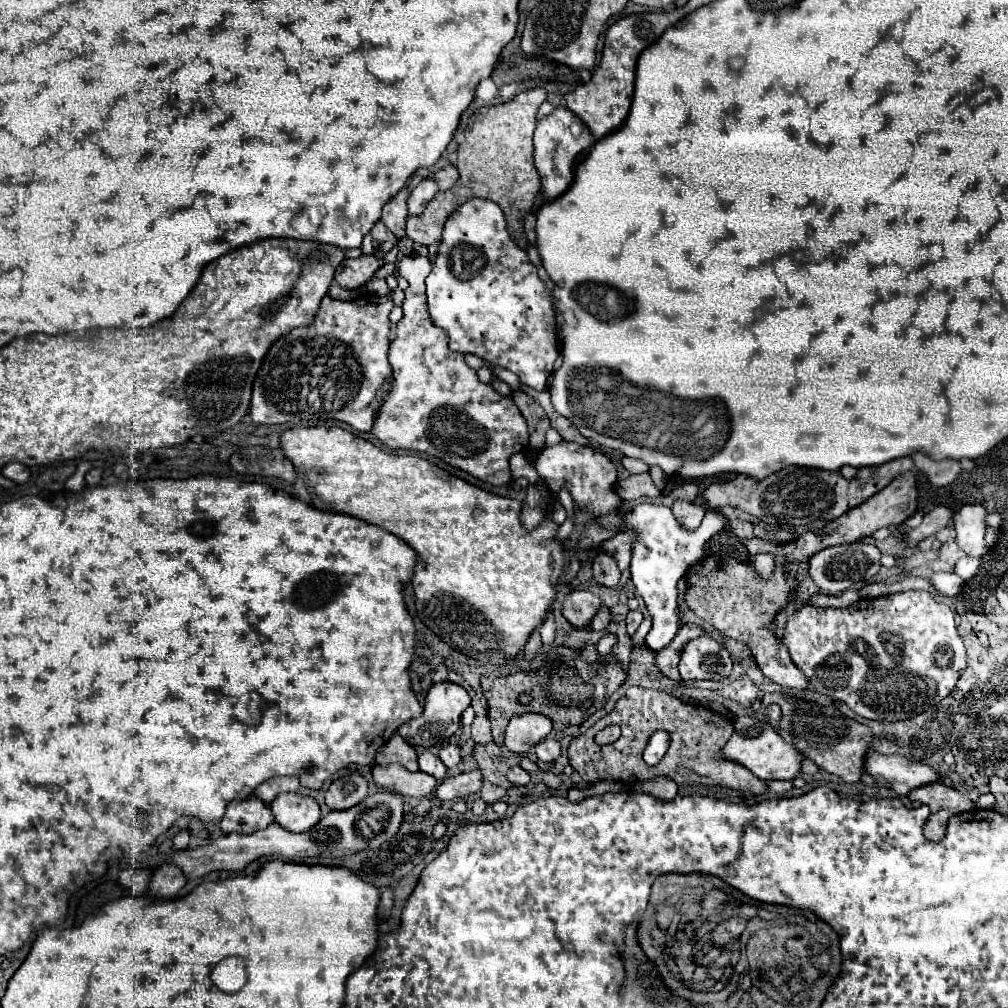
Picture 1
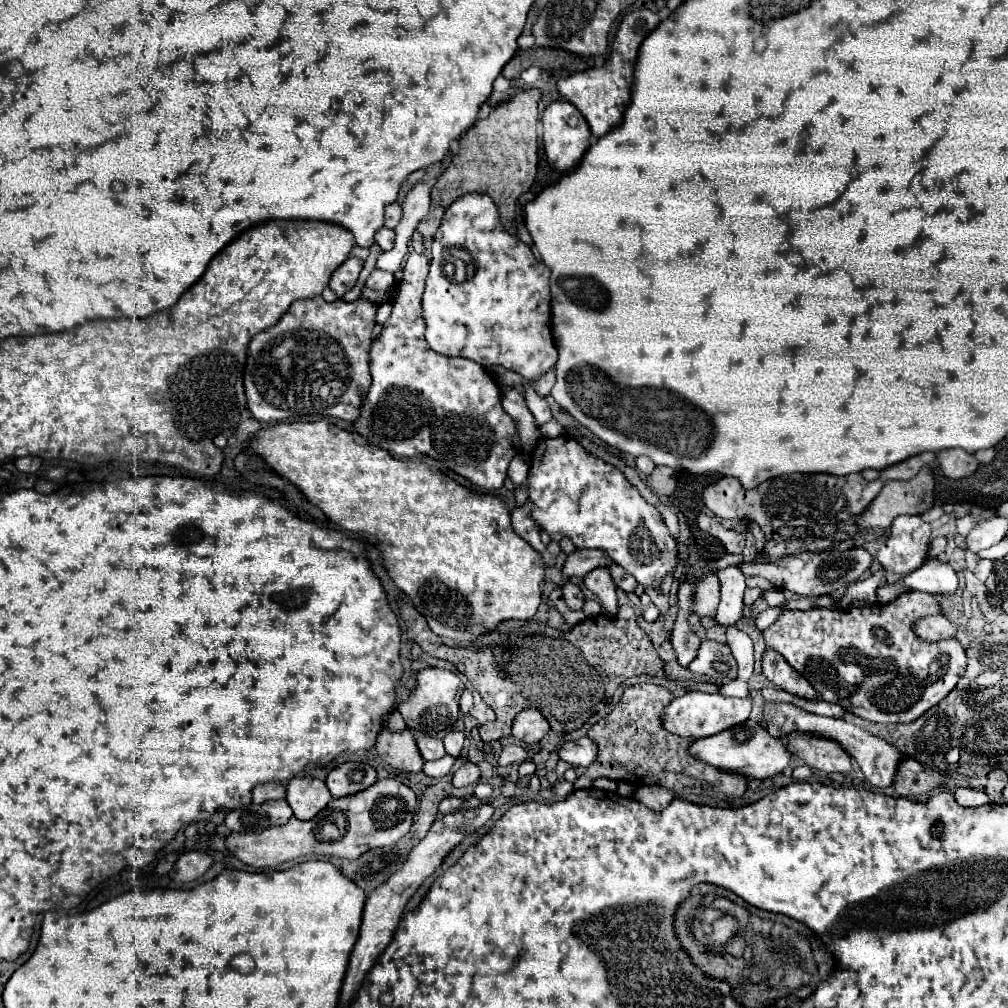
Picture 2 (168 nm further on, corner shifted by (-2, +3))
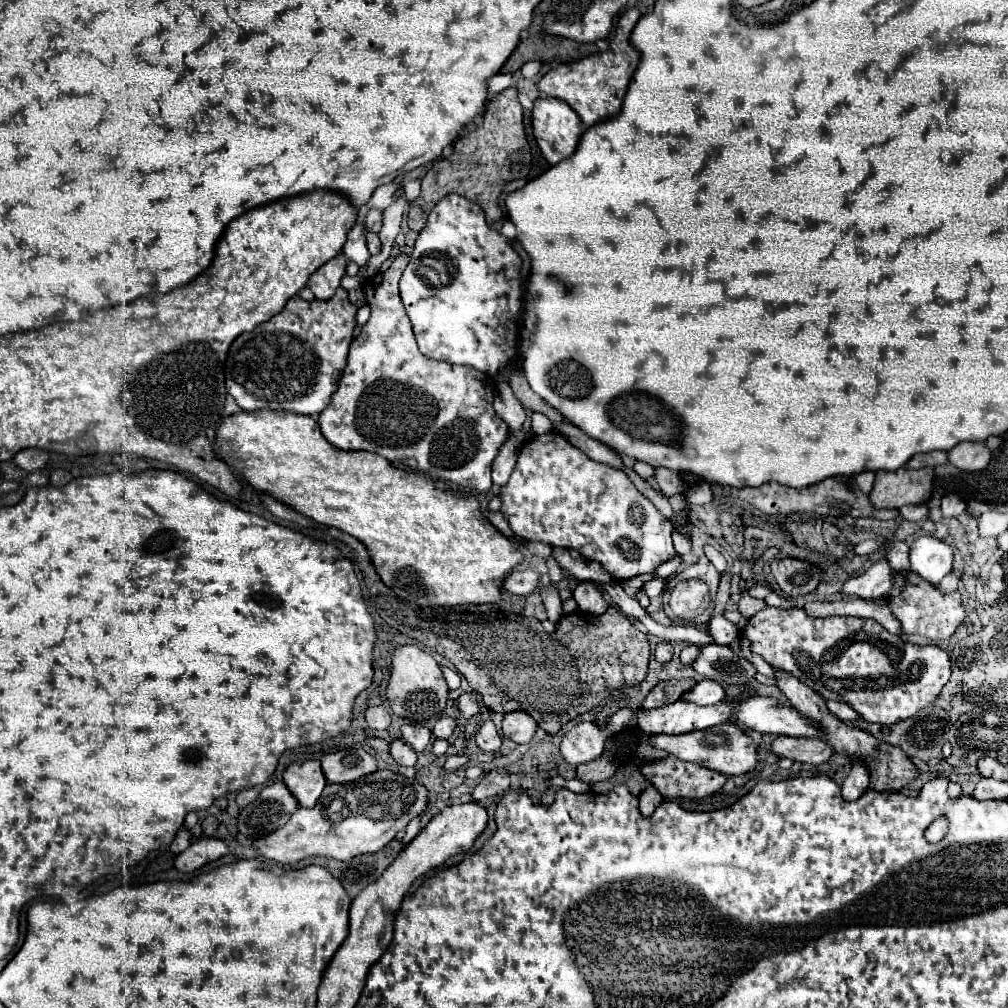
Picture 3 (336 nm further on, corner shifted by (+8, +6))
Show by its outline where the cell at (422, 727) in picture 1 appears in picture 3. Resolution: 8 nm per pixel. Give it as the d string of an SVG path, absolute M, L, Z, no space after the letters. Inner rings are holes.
M414 644L396 646L392 654L390 682L386 686L386 700L396 716L406 718L410 722L424 722L432 716L442 714L448 700L448 684L442 676L438 662Z

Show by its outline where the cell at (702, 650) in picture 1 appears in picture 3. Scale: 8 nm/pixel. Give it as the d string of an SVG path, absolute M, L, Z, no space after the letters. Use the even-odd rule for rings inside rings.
M718 644L704 646L692 668L710 680L730 686L746 686L754 682L756 676L756 668L746 658L740 658L728 646Z

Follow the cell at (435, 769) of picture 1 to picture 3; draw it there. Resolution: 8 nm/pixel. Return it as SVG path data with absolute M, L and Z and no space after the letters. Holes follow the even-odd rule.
M404 724L400 728L402 738L406 744L410 744L416 752L422 752L428 744L430 744L430 730L426 726L418 726L418 724Z

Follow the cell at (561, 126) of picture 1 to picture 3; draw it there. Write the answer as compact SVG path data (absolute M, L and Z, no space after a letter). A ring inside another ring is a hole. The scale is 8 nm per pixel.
M540 96L534 102L532 128L544 158L552 166L574 154L584 130L578 114L566 102L550 96Z

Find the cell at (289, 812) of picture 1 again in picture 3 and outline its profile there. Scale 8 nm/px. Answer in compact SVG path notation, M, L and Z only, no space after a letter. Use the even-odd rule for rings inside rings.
M306 760L302 764L294 762L284 770L284 784L298 798L300 806L312 808L326 786L326 776L318 760Z

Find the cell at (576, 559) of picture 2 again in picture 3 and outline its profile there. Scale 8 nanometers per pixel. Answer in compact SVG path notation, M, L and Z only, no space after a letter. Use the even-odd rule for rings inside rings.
M514 570L504 578L502 588L510 594L526 596L538 590L538 574L534 570Z

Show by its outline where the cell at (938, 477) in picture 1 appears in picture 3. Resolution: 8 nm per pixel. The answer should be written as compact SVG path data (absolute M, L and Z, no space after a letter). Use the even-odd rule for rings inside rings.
M962 442L948 452L948 458L950 464L954 464L956 468L976 472L988 466L992 458L992 450L984 442Z

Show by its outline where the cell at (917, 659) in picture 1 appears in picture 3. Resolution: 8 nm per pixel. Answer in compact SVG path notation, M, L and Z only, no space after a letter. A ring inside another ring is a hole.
M764 608L754 614L738 634L750 640L750 650L762 656L772 668L788 672L802 684L818 692L824 700L838 700L852 706L864 720L878 724L894 724L914 716L918 710L930 706L950 678L948 654L934 646L916 646L890 634L876 620L866 618L810 618L802 608Z

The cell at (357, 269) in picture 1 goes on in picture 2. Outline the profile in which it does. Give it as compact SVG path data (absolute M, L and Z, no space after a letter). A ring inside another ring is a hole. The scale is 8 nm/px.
M348 257L348 259L334 271L328 287L330 287L338 297L342 297L346 291L350 291L350 289L356 285L362 267L364 267L364 261L362 261L362 259L358 259L358 257Z

